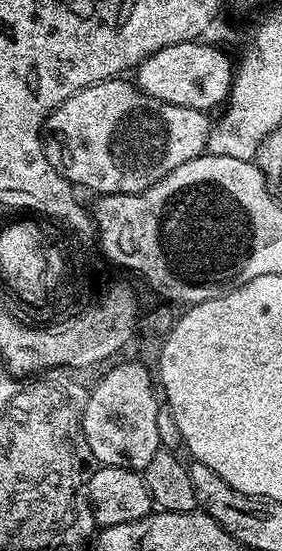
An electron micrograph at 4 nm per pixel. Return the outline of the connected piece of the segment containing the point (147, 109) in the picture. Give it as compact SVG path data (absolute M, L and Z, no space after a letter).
M124 77L103 79L81 91L76 91L46 120L46 134L43 136L44 156L50 165L60 172L61 177L77 188L85 187L101 195L137 195L150 185L162 181L178 165L186 165L194 157L205 154L208 146L210 119L205 112L182 105L170 105L150 97L140 90L135 82Z

